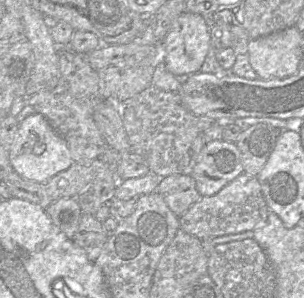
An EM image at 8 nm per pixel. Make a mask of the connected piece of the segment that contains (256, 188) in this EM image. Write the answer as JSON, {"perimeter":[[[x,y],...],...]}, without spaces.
{"perimeter":[[[243,173],[212,196],[202,196],[182,216],[180,229],[199,239],[213,238],[246,231],[262,225],[270,212],[258,177]]]}

